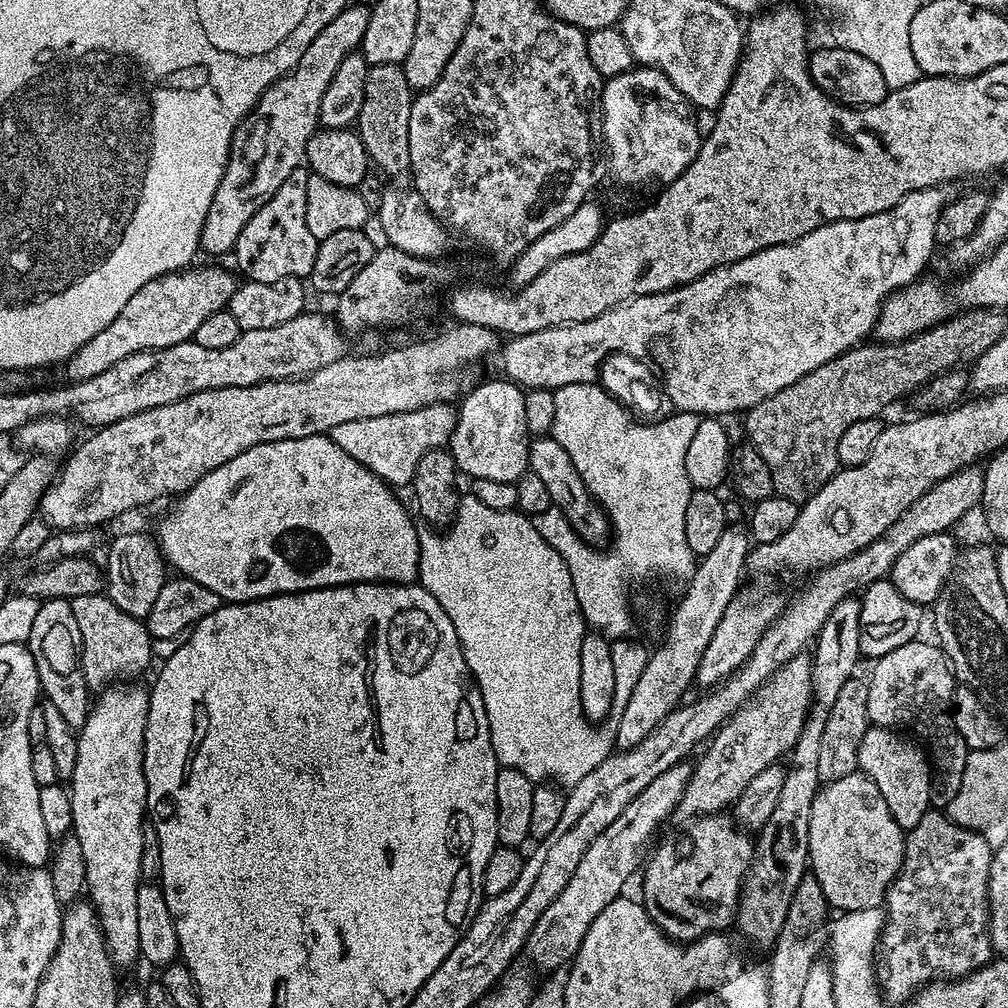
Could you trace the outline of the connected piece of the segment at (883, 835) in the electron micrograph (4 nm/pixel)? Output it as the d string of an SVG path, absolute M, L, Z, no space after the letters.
M857 770L844 778L823 785L816 793L810 810L808 827L808 863L811 875L822 886L829 905L840 912L870 910L881 907L888 895L888 887L896 879L904 861L905 829L894 822L890 806L882 799L882 793L869 776Z

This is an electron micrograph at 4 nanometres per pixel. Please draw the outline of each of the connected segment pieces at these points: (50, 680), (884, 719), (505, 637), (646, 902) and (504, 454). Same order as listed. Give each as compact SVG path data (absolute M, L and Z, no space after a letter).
M45 600L34 618L26 645L38 670L43 699L53 704L71 728L80 729L88 717L90 689L80 665L80 635L71 600Z
M924 638L911 640L906 646L890 650L890 654L879 657L873 663L876 665L872 668L872 677L868 676L866 680L869 690L868 719L878 728L907 730L926 745L932 769L932 808L944 810L950 802L954 802L962 786L962 774L966 774L966 758L970 749L962 734L958 734L952 717L958 681L944 649L939 643L931 643L927 644Z
M471 494L461 495L460 505L456 511L456 519L447 529L448 536L443 536L443 531L426 530L420 532L420 575L419 583L433 596L446 610L450 622L454 622L454 630L460 639L464 661L471 672L476 689L482 694L488 725L490 726L490 742L494 746L497 765L514 770L522 770L526 778L533 782L555 782L560 786L571 786L582 782L594 766L601 764L610 755L614 748L614 732L611 727L595 728L593 721L584 715L584 707L578 694L578 678L580 677L580 655L582 654L582 642L586 635L584 615L578 606L578 594L574 594L574 582L570 582L570 570L566 570L566 562L562 562L562 554L554 550L538 534L535 523L519 510L507 512L506 510L490 510L490 506L478 502Z
M713 814L710 816L695 817L683 826L677 832L672 832L660 845L656 848L656 853L647 857L646 863L642 868L642 876L644 872L644 896L642 895L642 903L648 912L648 916L659 928L664 931L664 934L670 937L671 940L679 940L681 942L691 942L701 940L706 935L715 933L717 930L724 930L727 924L731 925L736 918L736 908L740 904L740 894L744 878L748 874L749 868L752 867L752 857L754 855L754 840L749 833L739 827L731 815L728 814Z
M507 378L488 380L459 401L450 451L457 469L468 478L491 478L515 484L528 467L530 435L526 422L525 389Z

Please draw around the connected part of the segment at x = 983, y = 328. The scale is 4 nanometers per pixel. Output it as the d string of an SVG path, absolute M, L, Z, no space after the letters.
M969 308L957 311L944 323L935 324L910 340L861 343L830 362L818 366L818 370L810 370L810 374L778 390L778 394L770 394L770 398L749 408L746 413L746 440L756 447L758 454L762 454L766 466L770 466L775 495L793 500L797 506L809 500L822 486L826 486L826 482L830 482L830 478L836 475L841 467L838 438L842 438L842 430L846 430L846 426L871 416L879 417L880 411L895 396L904 396L907 392L915 393L935 376L976 361L983 352L990 350L990 346L994 346L994 342L998 342L998 338L1006 330L1004 316L1005 313L1000 310Z

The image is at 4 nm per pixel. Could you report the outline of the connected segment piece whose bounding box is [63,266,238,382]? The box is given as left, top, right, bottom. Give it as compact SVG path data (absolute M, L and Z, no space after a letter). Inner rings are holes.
M189 266L179 272L167 272L165 276L146 282L122 306L118 318L106 326L106 330L98 330L90 342L86 342L75 354L69 356L63 365L69 381L94 378L94 374L102 374L102 370L110 370L122 358L135 352L146 352L153 348L169 348L186 344L192 340L194 330L210 314L225 311L238 283L235 271L227 272L224 268L196 268Z

